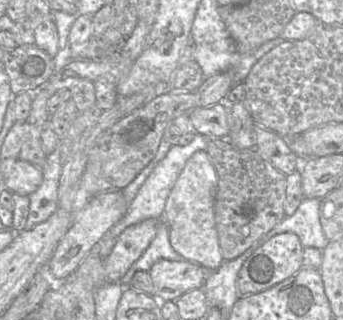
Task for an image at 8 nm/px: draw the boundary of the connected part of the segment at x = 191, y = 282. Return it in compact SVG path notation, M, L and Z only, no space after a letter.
M159 260L149 270L154 296L160 302L176 301L188 291L202 289L211 272L187 260Z

